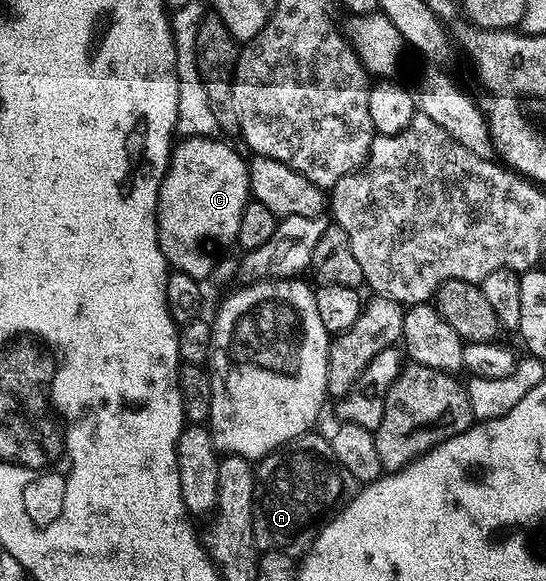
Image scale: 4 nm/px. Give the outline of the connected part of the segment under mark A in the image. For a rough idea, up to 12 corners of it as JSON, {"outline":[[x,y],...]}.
{"outline":[[311,430],[257,461],[262,552],[305,557],[359,495]]}

